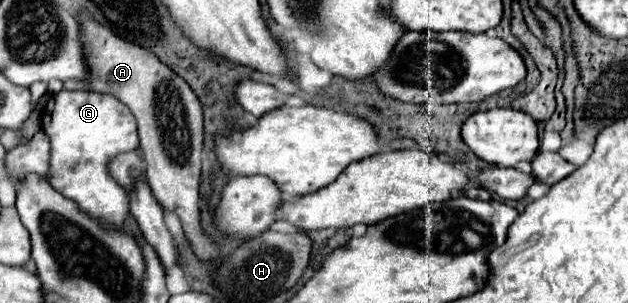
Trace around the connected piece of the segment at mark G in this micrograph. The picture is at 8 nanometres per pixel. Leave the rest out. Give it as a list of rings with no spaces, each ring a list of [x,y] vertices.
[[[60,91],[50,97],[42,111],[42,129],[52,143],[50,185],[64,197],[76,201],[88,215],[112,227],[122,227],[128,217],[128,193],[108,175],[106,163],[118,153],[138,147],[136,119],[128,107],[112,95]]]

